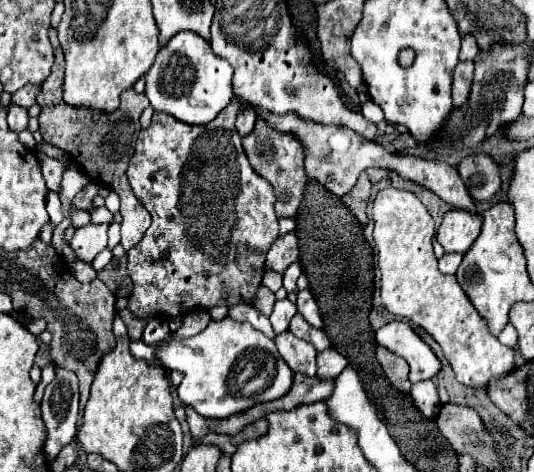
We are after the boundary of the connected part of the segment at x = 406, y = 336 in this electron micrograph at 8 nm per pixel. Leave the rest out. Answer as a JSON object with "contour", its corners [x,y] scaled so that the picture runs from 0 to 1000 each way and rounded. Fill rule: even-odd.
{"contour":[[[732,680],[702,706],[706,731],[721,735],[728,748],[755,756],[766,769],[770,811],[807,803],[826,782],[826,765],[815,748],[788,722],[788,714],[755,680]]]}

